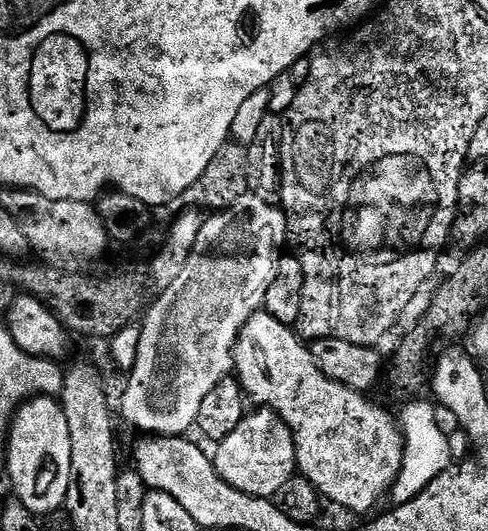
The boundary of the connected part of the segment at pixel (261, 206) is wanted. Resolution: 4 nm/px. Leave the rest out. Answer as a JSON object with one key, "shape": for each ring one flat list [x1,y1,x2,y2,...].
{"shape":[[248,194,242,196,236,204,216,211,214,214,208,215,201,226,201,234,197,234,197,242,193,246,193,250,189,254,189,262,185,262,185,270,181,270,181,274,177,274,177,278,173,278,171,284,166,285,162,289,163,292,155,300,155,305,146,309,145,315,141,320,139,328,139,349,137,350,137,362,129,369,131,376,127,380,127,389,123,392,123,420,127,424,132,424,135,428,140,428,143,434,152,436,183,436,190,428,196,427,199,419,199,411,201,410,201,402,205,402,205,397,213,391,213,386,217,386,217,382,221,382,226,376,232,375,235,370,235,343,241,334,241,330,245,326,245,322,249,322,249,318,253,313,263,308,263,299,269,290,269,282,273,282,273,274,275,267,279,261,280,253,275,252,275,248,279,248,284,243,288,243,287,234,287,215,282,207,271,205,270,199,264,198,258,194]]}

